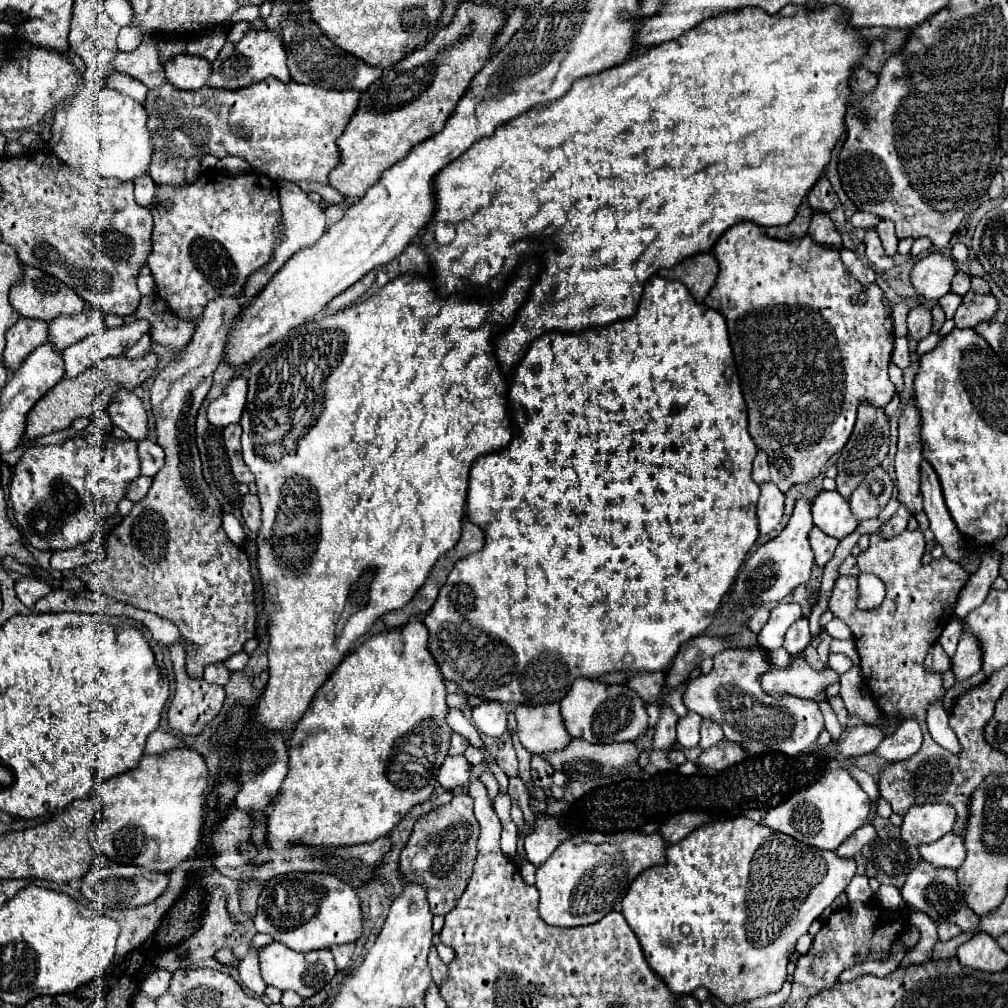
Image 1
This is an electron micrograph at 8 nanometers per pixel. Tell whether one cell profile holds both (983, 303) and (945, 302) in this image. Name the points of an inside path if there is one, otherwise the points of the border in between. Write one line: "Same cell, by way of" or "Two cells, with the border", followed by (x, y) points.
Two cells, with the border (953, 318), (954, 314), (956, 313), (956, 310), (958, 309), (958, 306), (960, 306), (960, 304), (962, 303), (962, 297)

